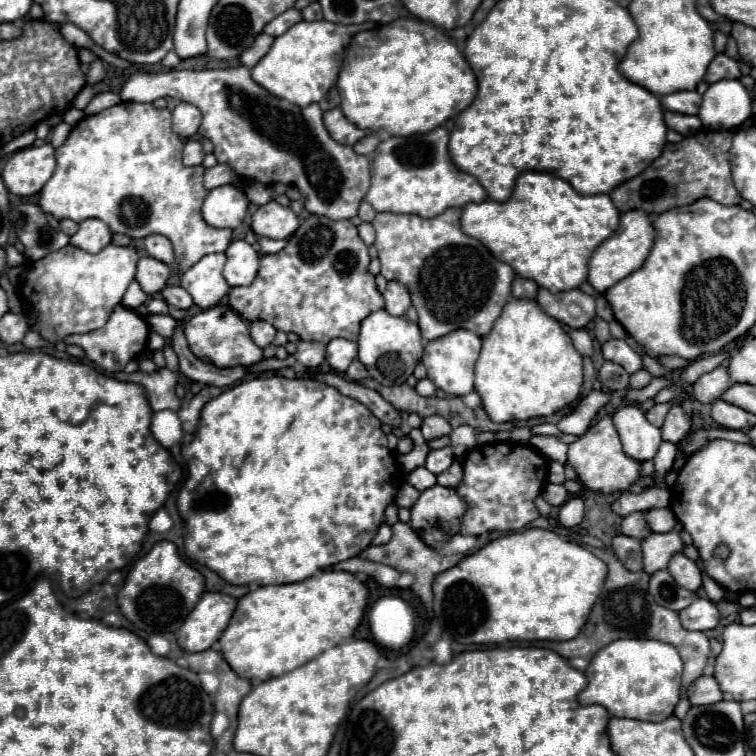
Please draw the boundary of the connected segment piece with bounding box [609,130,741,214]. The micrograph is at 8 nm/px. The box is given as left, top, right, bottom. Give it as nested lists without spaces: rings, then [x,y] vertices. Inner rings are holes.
[[[711,132],[687,136],[679,144],[667,144],[657,160],[653,160],[641,174],[623,182],[609,192],[619,212],[627,208],[639,208],[645,214],[663,214],[673,208],[689,206],[699,198],[713,198],[719,204],[739,204],[741,196],[731,180],[731,166],[727,160],[733,132]]]

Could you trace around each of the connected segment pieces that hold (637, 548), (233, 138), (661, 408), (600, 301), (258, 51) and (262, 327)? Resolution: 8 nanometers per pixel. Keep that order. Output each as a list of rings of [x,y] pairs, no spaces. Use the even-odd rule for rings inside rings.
[[[619,534],[613,538],[613,552],[615,556],[619,556],[619,560],[623,562],[623,566],[627,570],[641,570],[643,562],[641,562],[641,544],[637,538],[629,538],[625,534]]]
[[[243,66],[237,68],[223,68],[223,70],[171,70],[161,74],[147,74],[147,72],[133,72],[123,88],[121,100],[129,102],[153,102],[157,98],[177,98],[197,106],[203,114],[203,122],[199,126],[199,136],[209,138],[213,142],[213,154],[219,164],[229,166],[237,176],[255,180],[259,184],[289,184],[295,186],[301,196],[305,210],[317,216],[327,216],[331,220],[349,220],[357,216],[359,204],[367,194],[369,188],[369,158],[357,154],[351,146],[343,146],[331,140],[329,132],[321,124],[321,108],[317,104],[309,104],[307,108],[287,104],[287,100],[275,98],[265,90],[259,88],[251,80],[251,72]]]
[[[655,404],[651,410],[647,410],[647,420],[653,424],[653,426],[661,426],[663,424],[663,418],[665,418],[665,414],[669,412],[669,408],[671,408],[671,404]]]
[[[599,294],[597,296],[597,316],[603,318],[605,322],[611,322],[613,320],[613,312],[611,312],[611,306],[607,304],[607,300]]]
[[[259,34],[257,40],[239,56],[239,62],[241,62],[243,66],[247,66],[247,68],[253,68],[253,66],[269,52],[271,44],[273,44],[273,36]]]
[[[257,320],[257,322],[251,324],[251,338],[253,338],[255,344],[259,344],[261,348],[269,346],[269,344],[275,340],[275,334],[277,334],[277,330],[275,330],[271,324],[263,322],[263,320]]]

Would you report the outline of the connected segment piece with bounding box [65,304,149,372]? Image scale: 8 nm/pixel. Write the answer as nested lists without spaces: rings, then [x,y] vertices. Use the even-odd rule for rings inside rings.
[[[119,304],[113,314],[111,314],[111,320],[95,330],[95,332],[87,332],[87,334],[75,334],[75,336],[67,336],[65,344],[75,344],[75,346],[81,346],[87,354],[87,358],[91,362],[95,362],[97,366],[101,366],[103,370],[107,372],[121,372],[125,368],[125,364],[137,356],[141,356],[147,348],[147,336],[149,336],[149,324],[133,310],[133,308],[127,308],[123,304]]]

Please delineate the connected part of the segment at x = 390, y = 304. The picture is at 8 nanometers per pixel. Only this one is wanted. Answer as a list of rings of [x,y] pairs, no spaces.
[[[389,282],[383,296],[385,296],[385,312],[389,312],[391,316],[401,316],[401,318],[407,314],[411,306],[411,298],[407,288],[403,288],[403,284]]]

